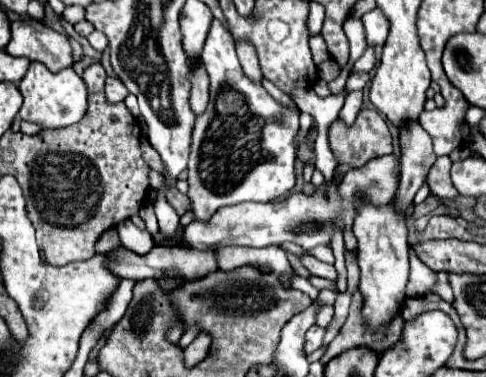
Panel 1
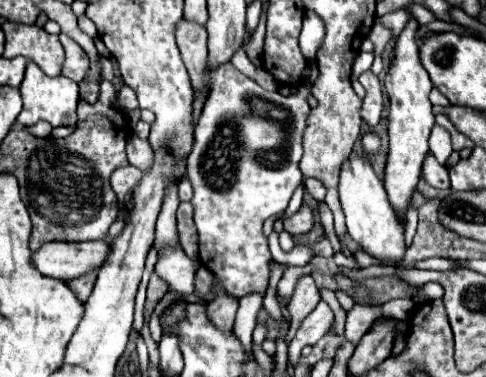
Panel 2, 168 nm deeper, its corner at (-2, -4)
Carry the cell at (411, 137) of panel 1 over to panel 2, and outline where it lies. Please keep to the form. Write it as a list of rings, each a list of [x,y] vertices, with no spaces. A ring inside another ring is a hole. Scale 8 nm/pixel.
[[[432,152],[426,154],[424,164],[422,164],[422,178],[426,180],[426,184],[434,186],[434,188],[450,188],[450,180],[448,180],[448,170],[436,162],[436,158],[432,156]]]

